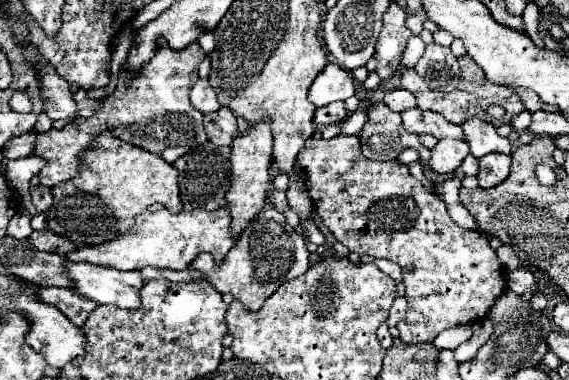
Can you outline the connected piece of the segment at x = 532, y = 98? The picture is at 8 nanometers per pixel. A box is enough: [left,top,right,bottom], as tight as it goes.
[512,87,552,113]

